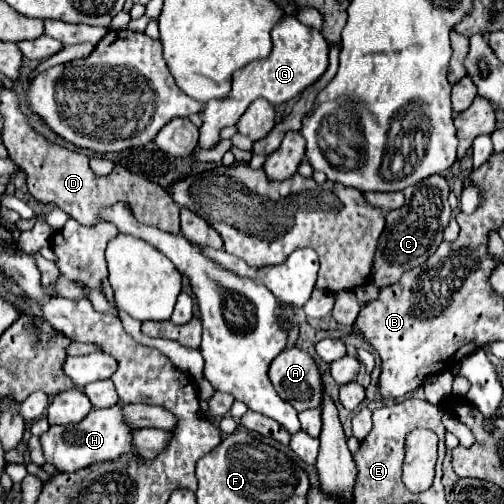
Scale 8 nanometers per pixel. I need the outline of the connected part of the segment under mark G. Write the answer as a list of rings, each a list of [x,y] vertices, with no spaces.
[[[283,16],[283,20],[279,20],[279,26],[275,26],[271,30],[271,38],[273,38],[273,52],[267,58],[263,58],[259,62],[253,60],[251,64],[247,64],[239,72],[235,72],[231,94],[223,100],[211,100],[205,106],[203,116],[201,116],[203,124],[199,128],[197,150],[213,148],[219,142],[221,130],[227,126],[235,126],[237,120],[243,116],[243,112],[255,98],[263,96],[273,106],[289,102],[291,98],[299,96],[307,86],[315,84],[327,70],[329,46],[325,46],[325,38],[321,36],[319,30],[307,28],[295,16]]]

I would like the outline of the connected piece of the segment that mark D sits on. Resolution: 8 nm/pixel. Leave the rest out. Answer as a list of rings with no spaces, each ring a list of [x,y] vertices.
[[[3,88],[1,92],[1,116],[3,116],[3,128],[1,128],[3,144],[9,152],[9,158],[19,166],[21,172],[25,172],[27,188],[35,200],[45,202],[45,204],[55,204],[61,210],[65,210],[71,218],[87,226],[99,222],[97,212],[101,208],[123,200],[131,204],[131,210],[141,224],[155,226],[171,234],[181,232],[179,206],[173,202],[173,198],[169,196],[165,188],[147,180],[145,176],[137,176],[129,172],[121,164],[117,164],[111,174],[97,176],[89,168],[89,158],[85,154],[59,148],[29,128],[25,114],[21,114],[19,110],[13,90]]]

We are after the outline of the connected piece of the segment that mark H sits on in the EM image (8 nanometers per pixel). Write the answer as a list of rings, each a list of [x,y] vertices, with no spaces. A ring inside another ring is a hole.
[[[123,402],[105,408],[105,410],[91,410],[81,422],[69,426],[51,426],[49,432],[41,436],[45,460],[61,472],[77,472],[91,464],[111,462],[123,454],[133,454],[141,458],[137,448],[133,446],[133,428],[127,424],[123,416]]]

